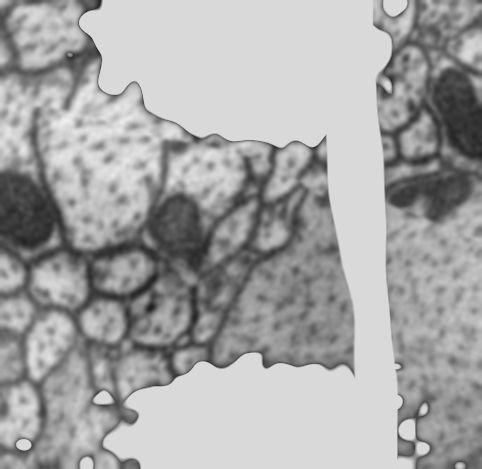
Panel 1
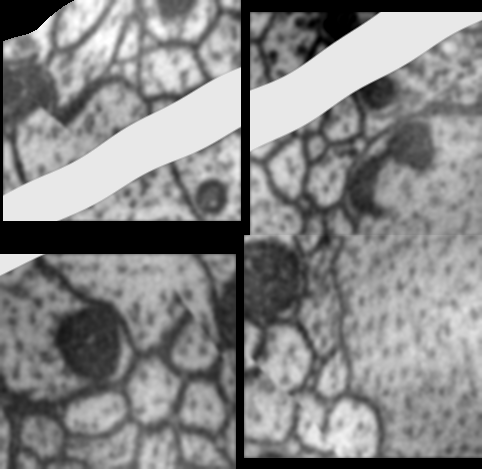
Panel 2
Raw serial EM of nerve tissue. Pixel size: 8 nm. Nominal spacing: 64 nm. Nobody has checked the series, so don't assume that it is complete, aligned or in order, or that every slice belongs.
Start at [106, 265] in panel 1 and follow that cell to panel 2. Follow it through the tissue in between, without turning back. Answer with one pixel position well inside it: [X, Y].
[193, 350]

